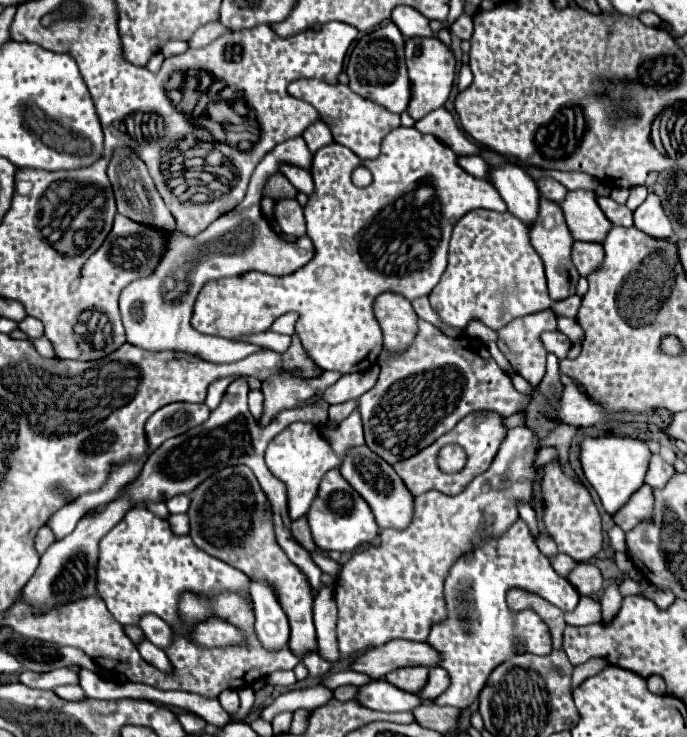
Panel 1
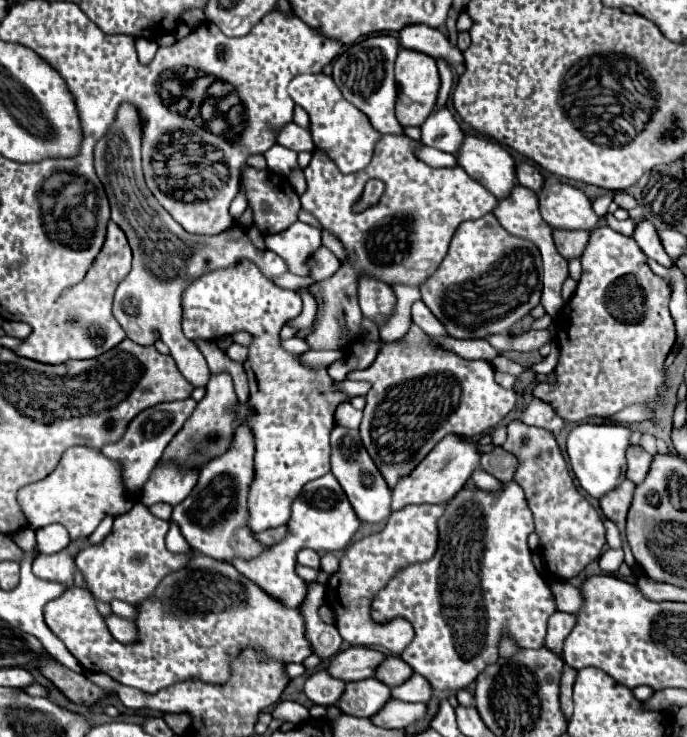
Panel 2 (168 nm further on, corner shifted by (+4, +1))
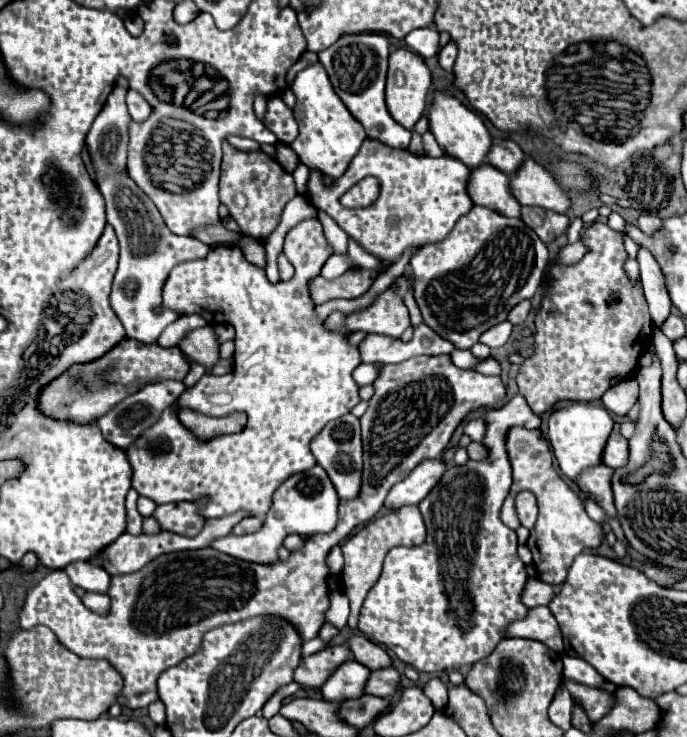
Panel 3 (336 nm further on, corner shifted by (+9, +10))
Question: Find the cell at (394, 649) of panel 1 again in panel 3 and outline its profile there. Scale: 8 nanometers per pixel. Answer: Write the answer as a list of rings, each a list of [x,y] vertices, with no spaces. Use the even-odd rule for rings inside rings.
[[[328,646],[316,654],[310,654],[300,660],[298,668],[294,670],[294,682],[298,682],[306,690],[320,688],[328,676],[350,658],[348,646]]]

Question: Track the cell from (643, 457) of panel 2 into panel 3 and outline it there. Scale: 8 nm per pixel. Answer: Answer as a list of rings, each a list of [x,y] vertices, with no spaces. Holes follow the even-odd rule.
[[[620,432],[610,434],[606,452],[602,452],[602,462],[610,468],[620,468],[628,462],[628,440]]]

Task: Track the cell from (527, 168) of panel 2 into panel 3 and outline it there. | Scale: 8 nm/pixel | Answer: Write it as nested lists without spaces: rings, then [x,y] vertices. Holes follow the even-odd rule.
[[[494,138],[490,154],[488,154],[488,164],[512,176],[522,164],[522,158],[524,158],[524,152],[520,150],[516,142],[512,142],[510,138]]]

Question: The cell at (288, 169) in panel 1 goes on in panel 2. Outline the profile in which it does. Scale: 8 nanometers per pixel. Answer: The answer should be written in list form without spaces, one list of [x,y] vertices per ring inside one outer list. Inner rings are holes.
[[[275,143],[269,151],[265,151],[265,153],[263,153],[263,157],[265,157],[265,161],[267,161],[269,171],[275,171],[277,175],[287,177],[291,171],[299,169],[297,153],[295,153],[295,151],[291,151],[291,149],[281,147],[279,143]]]

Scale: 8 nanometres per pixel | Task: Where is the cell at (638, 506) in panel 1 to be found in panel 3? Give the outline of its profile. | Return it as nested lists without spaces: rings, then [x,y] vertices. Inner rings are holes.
[[[600,464],[600,466],[590,466],[590,470],[582,470],[582,474],[578,474],[578,478],[574,478],[574,482],[586,496],[596,500],[598,506],[604,508],[604,512],[610,518],[616,518],[610,476],[612,476],[612,470],[608,466]]]

